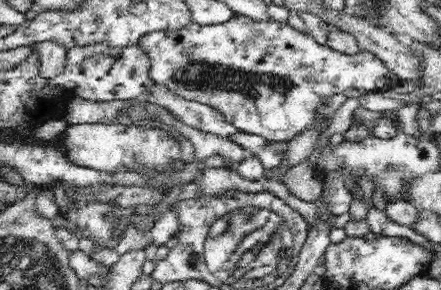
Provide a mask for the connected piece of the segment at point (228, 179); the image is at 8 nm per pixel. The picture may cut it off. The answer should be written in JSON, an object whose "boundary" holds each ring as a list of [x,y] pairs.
{"boundary":[[[209,168],[204,172],[199,172],[197,183],[203,186],[203,194],[216,195],[222,194],[230,190],[240,190],[241,192],[258,193],[261,191],[269,191],[275,196],[282,198],[291,207],[300,211],[306,219],[313,220],[315,215],[315,206],[311,202],[305,202],[301,199],[297,200],[290,190],[284,185],[280,185],[275,181],[266,181],[264,177],[257,181],[246,181],[243,176],[239,176],[235,169],[225,170],[223,168]]]}

